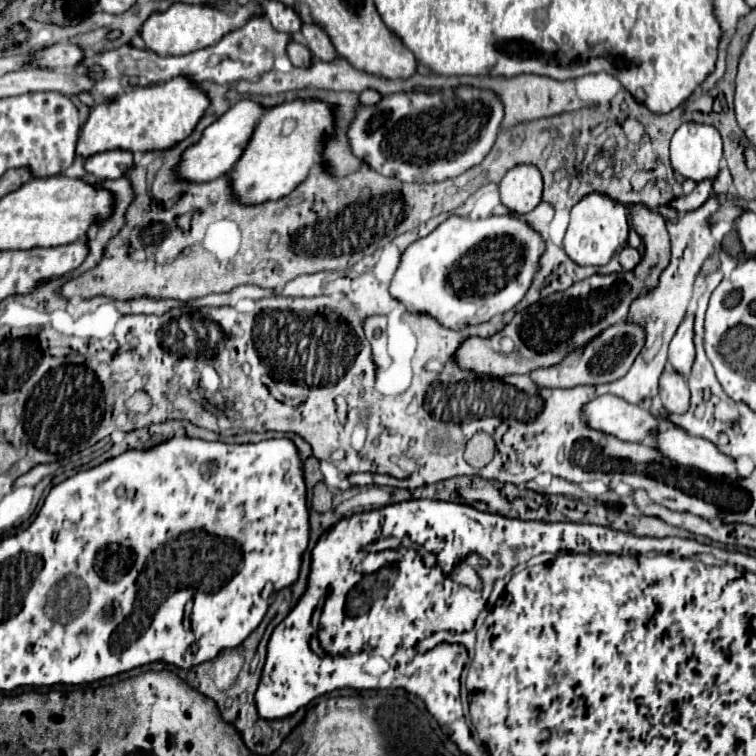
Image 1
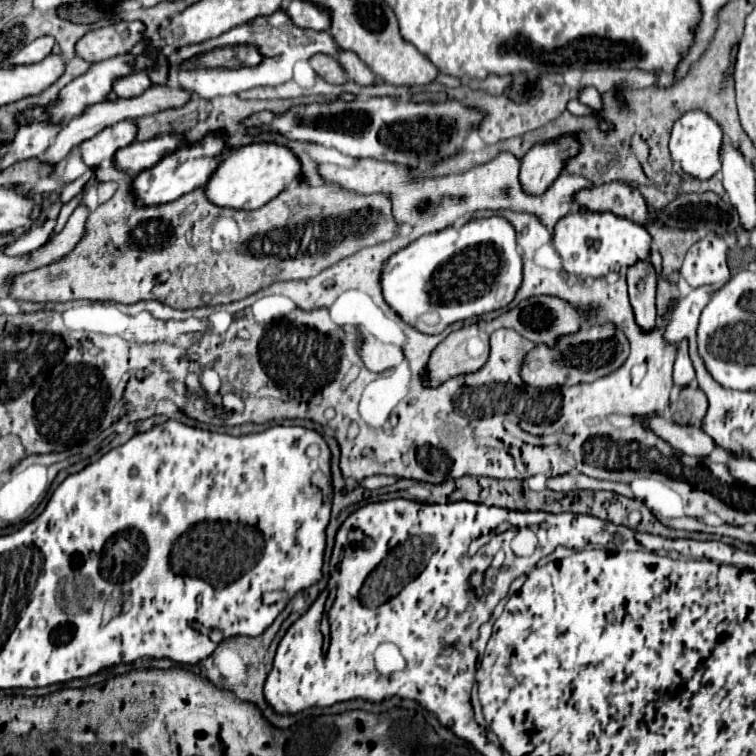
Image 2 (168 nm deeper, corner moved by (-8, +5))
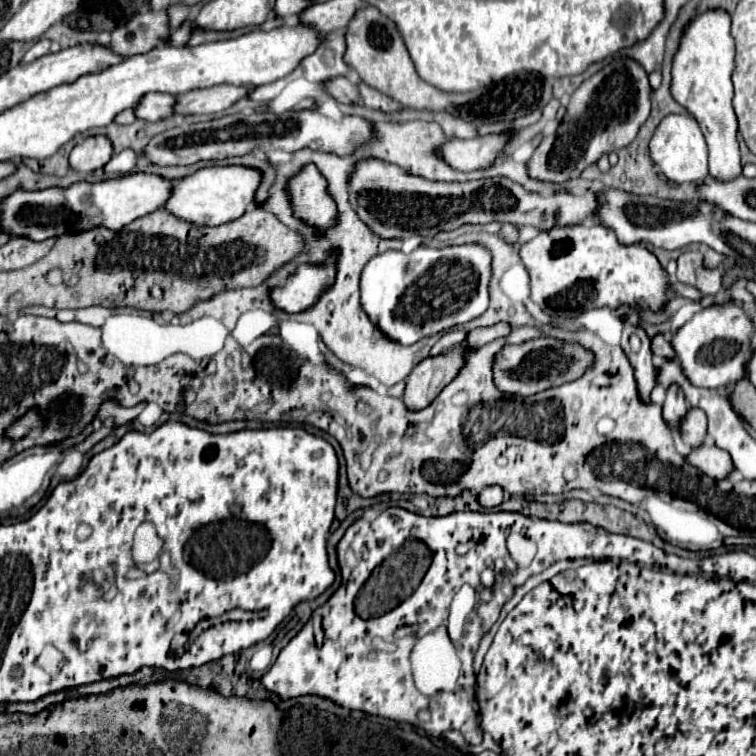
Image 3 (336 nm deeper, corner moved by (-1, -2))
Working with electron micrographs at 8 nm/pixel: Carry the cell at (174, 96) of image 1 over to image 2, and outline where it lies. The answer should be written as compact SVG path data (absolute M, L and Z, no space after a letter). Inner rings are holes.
M120 121L108 129L102 129L92 139L80 145L82 159L88 167L98 167L104 159L112 159L114 153L122 147L128 147L136 141L136 123L134 121Z

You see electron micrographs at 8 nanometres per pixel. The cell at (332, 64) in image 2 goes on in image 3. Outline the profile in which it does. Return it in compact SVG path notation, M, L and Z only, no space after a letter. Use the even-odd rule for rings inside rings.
M337 76L337 78L331 78L331 80L325 80L323 86L325 86L325 90L327 90L337 102L343 102L343 104L359 102L357 84L349 82L349 80L343 78L343 76Z

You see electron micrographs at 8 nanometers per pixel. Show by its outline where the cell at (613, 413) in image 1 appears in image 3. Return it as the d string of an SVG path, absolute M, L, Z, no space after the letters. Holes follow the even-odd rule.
M701 444L701 446L693 448L693 450L685 456L685 460L687 460L691 466L699 468L703 474L707 474L707 476L711 476L711 478L717 478L717 481L727 478L729 472L733 470L731 456L729 456L725 450L717 448L715 444L711 444L711 446L709 446L709 444Z

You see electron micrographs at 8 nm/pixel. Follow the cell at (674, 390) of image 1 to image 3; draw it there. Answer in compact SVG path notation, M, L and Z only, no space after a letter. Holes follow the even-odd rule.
M689 408L685 416L681 418L679 432L685 444L699 446L707 434L707 416L701 412L701 408Z

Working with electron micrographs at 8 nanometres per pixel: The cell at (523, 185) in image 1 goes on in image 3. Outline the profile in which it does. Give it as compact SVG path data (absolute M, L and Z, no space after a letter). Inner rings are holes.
M629 58L609 60L601 72L593 74L573 92L567 116L559 124L557 132L545 136L529 158L529 176L541 182L565 182L577 178L589 164L597 162L601 154L631 144L639 126L649 116L649 94L651 86L647 74L637 62Z

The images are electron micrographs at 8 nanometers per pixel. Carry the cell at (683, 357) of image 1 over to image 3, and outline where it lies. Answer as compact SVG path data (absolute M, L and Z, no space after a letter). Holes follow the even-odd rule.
M671 384L671 386L667 388L667 398L665 398L665 402L663 402L665 422L669 422L671 426L677 426L685 412L687 412L685 396L683 396L683 392L681 392L681 388L679 388L677 384Z

